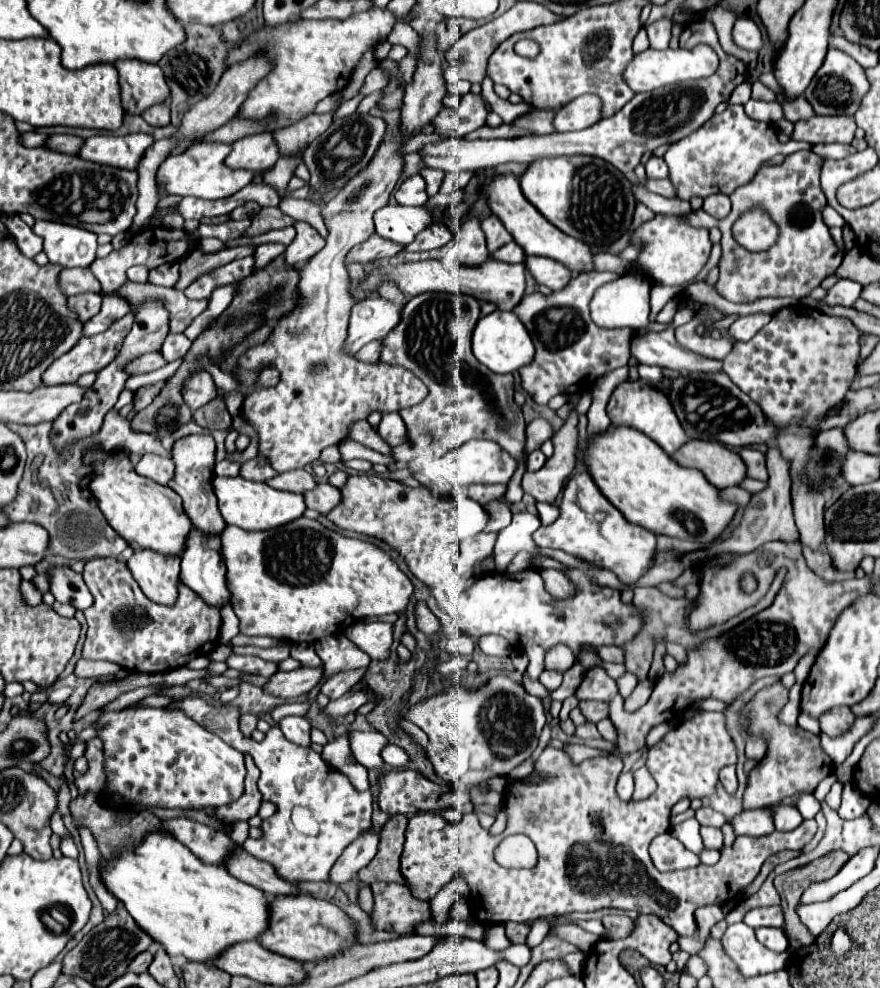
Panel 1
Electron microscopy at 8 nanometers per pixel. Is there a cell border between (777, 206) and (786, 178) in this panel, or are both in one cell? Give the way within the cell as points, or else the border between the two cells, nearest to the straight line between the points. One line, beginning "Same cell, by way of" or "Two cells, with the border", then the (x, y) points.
Same cell, by way of (785, 194)

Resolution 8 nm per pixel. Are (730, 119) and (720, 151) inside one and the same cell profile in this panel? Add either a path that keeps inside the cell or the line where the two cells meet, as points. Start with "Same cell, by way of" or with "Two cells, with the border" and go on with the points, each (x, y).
Same cell, by way of (730, 134), (723, 149)

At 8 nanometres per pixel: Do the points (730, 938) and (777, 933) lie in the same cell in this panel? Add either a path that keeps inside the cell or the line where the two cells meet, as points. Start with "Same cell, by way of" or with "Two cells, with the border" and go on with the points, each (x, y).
Two cells, with the border (754, 929), (757, 940), (761, 944), (763, 944), (763, 946), (769, 948), (769, 950), (772, 950), (773, 952), (779, 954), (789, 952)

